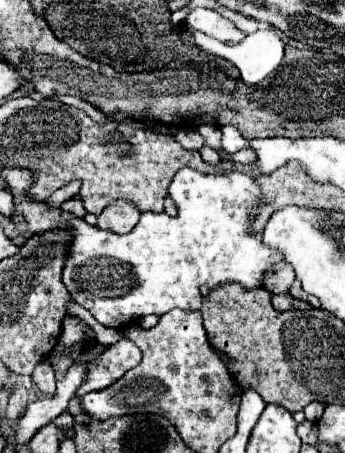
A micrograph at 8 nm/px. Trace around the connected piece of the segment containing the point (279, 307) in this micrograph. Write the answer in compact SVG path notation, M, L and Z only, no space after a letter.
M272 295L272 305L276 311L290 311L290 309L310 309L308 303L296 301L290 295Z

